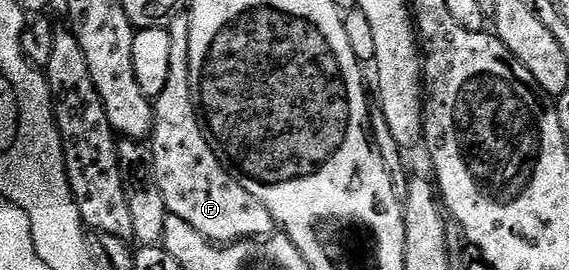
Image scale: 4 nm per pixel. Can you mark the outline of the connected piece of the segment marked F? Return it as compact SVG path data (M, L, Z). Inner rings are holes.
M177 16L171 19L167 31L170 36L170 76L166 79L166 88L162 88L162 92L154 100L150 135L150 173L156 187L162 192L164 207L175 221L177 218L180 224L194 228L194 232L198 232L213 244L263 240L277 229L276 222L262 203L254 200L254 196L250 196L250 192L246 192L246 188L242 188L242 184L238 184L238 180L232 177L231 170L213 150L196 114L196 105L190 92L190 28L187 17Z

